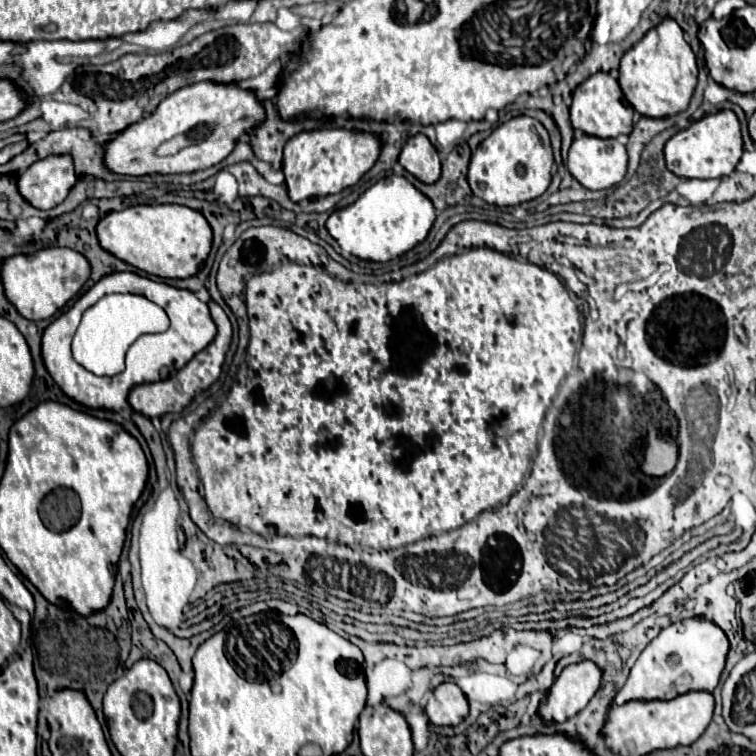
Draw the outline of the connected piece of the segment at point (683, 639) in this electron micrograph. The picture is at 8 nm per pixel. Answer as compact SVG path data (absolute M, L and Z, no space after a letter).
M687 619L683 623L673 623L671 627L663 629L639 655L637 663L633 665L627 683L621 687L621 691L613 697L611 705L625 705L629 701L655 701L655 699L675 699L679 695L685 695L689 691L713 691L719 683L721 671L725 667L725 657L727 657L727 637L715 623L707 623L707 619Z

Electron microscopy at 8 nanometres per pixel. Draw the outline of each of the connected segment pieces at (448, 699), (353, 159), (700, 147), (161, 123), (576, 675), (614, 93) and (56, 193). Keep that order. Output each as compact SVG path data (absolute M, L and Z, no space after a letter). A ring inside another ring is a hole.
M441 683L433 689L433 699L427 701L425 713L437 727L455 727L467 717L469 705L455 683Z
M345 129L303 131L287 141L283 151L283 173L293 203L311 197L327 197L355 185L377 161L381 151L373 133L357 133Z
M733 111L705 113L699 121L673 135L665 145L667 169L687 179L719 179L731 175L743 155L743 139L739 119Z
M195 83L167 95L157 109L137 123L131 123L105 143L103 161L111 173L125 177L143 177L155 173L193 173L221 163L235 147L239 135L251 131L265 119L263 105L251 91L239 89L235 83ZM175 135L193 135L191 145L169 157L155 155L155 149Z
M591 661L569 665L555 679L537 707L543 723L563 723L577 715L599 689L599 667Z
M601 71L593 73L573 91L571 125L573 129L585 131L587 135L595 135L595 137L629 135L633 129L633 113L635 109L627 103L617 79L613 79L609 73L601 73Z
M51 155L51 159L41 159L17 177L19 195L29 205L45 211L63 203L75 183L77 175L67 155Z

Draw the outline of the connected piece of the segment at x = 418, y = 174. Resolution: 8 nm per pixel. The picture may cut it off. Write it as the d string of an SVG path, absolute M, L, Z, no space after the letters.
M413 135L401 149L399 163L419 181L435 183L441 175L441 161L437 149L425 135Z

